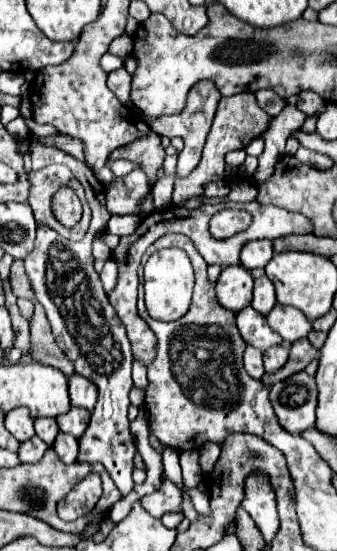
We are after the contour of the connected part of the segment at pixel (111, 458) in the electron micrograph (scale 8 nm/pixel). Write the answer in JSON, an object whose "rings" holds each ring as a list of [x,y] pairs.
{"rings":[[[32,146],[32,170],[40,170],[52,162],[66,164],[74,176],[82,182],[88,194],[88,204],[94,216],[94,234],[86,234],[80,242],[68,242],[54,230],[42,226],[38,228],[36,244],[30,256],[26,258],[26,274],[32,280],[32,288],[36,292],[38,302],[44,306],[46,316],[52,326],[52,334],[60,346],[60,350],[74,362],[76,374],[92,380],[98,386],[98,404],[92,412],[90,426],[80,436],[80,452],[78,462],[102,462],[114,484],[126,496],[132,488],[132,458],[136,452],[130,428],[128,428],[128,392],[134,386],[130,368],[132,368],[132,352],[126,330],[122,322],[116,318],[112,304],[102,288],[100,276],[94,270],[92,258],[92,240],[106,230],[110,220],[110,212],[106,210],[104,186],[96,180],[94,172],[80,160],[56,150]]]}

